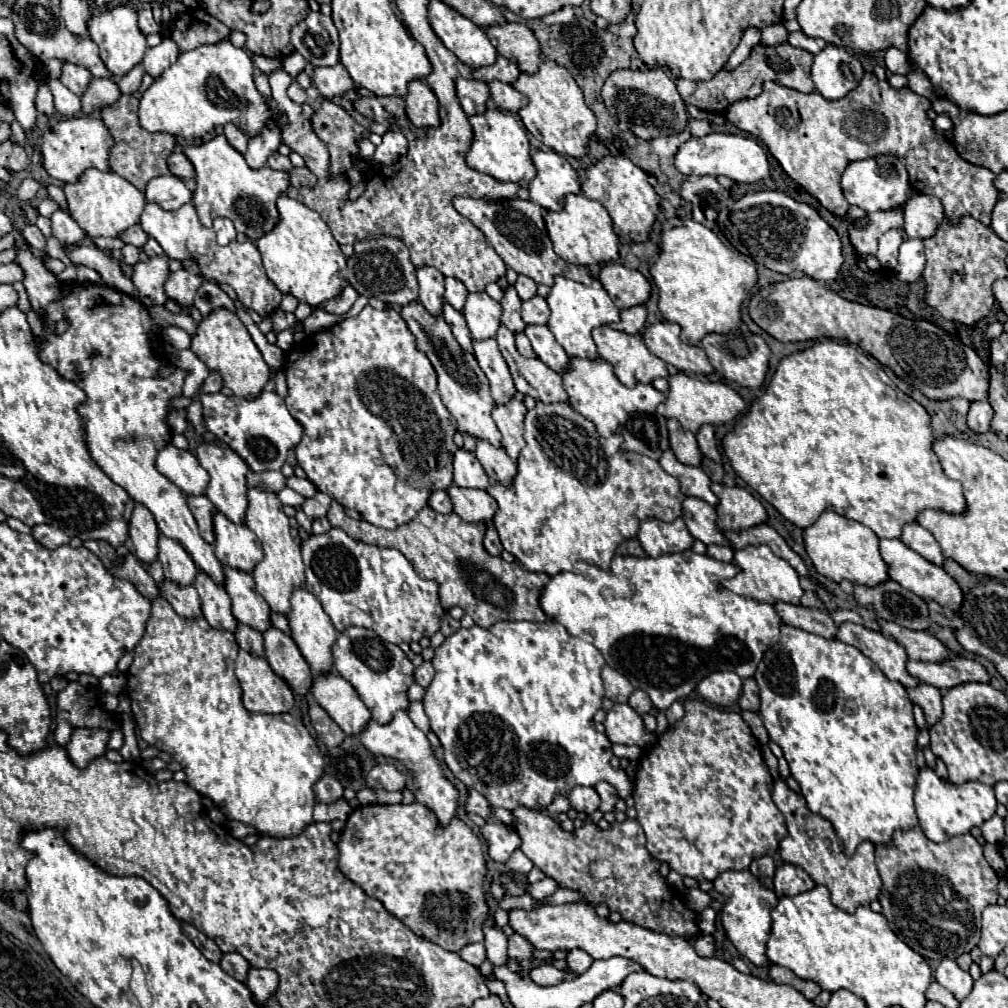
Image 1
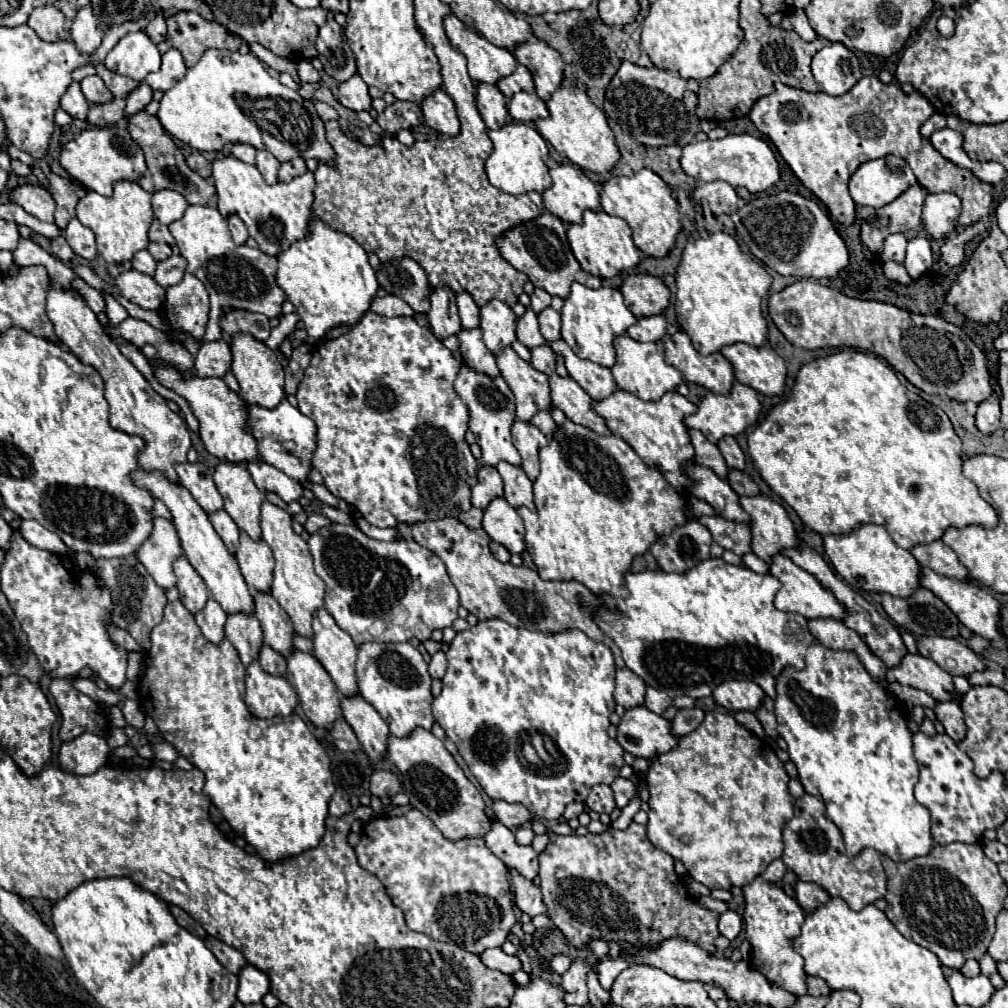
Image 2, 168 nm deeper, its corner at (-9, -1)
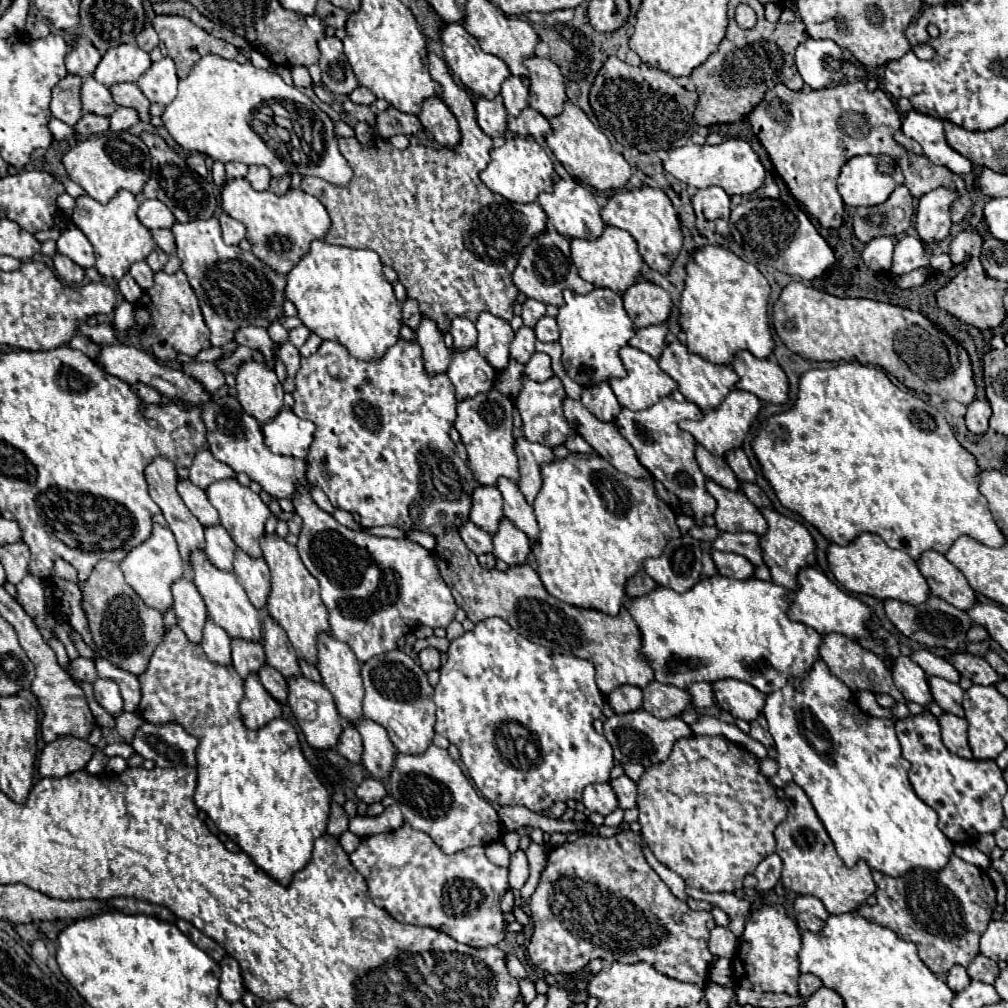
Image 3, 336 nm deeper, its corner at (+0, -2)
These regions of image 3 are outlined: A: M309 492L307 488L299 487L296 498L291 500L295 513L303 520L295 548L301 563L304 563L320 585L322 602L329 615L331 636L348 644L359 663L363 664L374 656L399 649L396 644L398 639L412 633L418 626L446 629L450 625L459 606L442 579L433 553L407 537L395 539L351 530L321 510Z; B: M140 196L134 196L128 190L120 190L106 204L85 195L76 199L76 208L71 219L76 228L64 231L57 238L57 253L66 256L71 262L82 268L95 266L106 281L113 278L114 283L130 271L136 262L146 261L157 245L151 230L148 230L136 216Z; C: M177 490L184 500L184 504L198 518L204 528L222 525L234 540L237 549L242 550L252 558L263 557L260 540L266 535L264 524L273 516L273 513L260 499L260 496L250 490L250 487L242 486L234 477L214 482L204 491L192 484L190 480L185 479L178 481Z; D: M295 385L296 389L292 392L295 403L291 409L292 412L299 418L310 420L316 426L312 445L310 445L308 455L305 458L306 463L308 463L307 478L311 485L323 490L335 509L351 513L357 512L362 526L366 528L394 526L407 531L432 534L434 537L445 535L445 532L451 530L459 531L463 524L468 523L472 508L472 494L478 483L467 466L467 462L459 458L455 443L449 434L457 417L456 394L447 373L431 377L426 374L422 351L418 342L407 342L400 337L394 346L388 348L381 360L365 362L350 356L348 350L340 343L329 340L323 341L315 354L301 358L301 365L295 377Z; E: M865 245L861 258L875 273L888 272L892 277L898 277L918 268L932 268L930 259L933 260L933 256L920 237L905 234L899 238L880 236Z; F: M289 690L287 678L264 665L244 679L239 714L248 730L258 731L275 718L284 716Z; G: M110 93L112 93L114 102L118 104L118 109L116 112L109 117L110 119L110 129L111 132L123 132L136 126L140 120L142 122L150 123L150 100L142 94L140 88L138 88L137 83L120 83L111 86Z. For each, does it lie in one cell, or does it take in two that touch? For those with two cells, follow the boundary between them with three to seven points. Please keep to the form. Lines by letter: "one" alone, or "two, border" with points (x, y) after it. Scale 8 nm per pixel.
A: one
B: two, border (76, 227), (85, 235), (91, 245), (95, 265)
C: two, border (205, 491), (209, 503), (217, 511), (219, 524)
D: one
E: two, border (896, 238), (892, 255), (888, 272)
F: two, border (257, 673), (256, 675), (261, 685), (277, 701), (285, 706)
G: two, border (119, 107), (131, 107), (140, 119)

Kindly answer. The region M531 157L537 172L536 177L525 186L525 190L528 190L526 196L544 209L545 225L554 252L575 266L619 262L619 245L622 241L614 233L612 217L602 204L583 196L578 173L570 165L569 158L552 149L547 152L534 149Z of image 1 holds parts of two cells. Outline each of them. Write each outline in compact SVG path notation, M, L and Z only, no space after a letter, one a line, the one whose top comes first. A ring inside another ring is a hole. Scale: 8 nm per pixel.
M552 149L532 150L531 157L536 167L536 177L525 186L526 196L544 211L561 211L569 194L581 194L578 173L569 163L569 158Z
M583 193L569 194L561 211L544 211L544 220L554 252L565 262L582 267L619 262L622 241L614 233L612 217L602 204L586 198Z

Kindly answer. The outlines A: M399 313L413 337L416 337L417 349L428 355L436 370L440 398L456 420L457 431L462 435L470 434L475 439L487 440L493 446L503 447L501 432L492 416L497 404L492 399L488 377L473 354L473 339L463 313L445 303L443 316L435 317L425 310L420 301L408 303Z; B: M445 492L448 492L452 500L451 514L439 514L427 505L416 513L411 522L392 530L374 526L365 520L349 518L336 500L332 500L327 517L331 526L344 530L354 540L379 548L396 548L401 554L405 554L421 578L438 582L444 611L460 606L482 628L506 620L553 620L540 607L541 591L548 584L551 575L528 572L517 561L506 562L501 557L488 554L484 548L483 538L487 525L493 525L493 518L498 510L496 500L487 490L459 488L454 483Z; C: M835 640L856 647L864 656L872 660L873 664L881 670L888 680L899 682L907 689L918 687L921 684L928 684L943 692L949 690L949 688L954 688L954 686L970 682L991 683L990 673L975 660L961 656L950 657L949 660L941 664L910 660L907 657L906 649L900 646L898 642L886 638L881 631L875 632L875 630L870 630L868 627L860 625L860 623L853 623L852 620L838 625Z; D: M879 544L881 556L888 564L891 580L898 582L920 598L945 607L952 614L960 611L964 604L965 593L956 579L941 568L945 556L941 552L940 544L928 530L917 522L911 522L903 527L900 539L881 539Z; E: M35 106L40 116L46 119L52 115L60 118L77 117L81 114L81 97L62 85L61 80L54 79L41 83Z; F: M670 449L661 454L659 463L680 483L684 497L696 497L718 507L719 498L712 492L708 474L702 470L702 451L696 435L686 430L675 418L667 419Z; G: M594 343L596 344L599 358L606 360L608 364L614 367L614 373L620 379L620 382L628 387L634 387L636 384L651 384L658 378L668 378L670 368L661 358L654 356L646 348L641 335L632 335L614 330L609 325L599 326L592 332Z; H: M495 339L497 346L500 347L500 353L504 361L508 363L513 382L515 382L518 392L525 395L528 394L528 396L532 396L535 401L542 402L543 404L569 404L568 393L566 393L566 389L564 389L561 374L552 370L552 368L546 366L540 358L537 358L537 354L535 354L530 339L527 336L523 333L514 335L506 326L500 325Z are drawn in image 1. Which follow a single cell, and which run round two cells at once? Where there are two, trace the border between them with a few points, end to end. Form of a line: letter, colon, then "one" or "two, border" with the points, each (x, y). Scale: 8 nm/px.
A: two, border (443, 316), (443, 320), (455, 340), (465, 350), (472, 353)
B: two, border (453, 511), (467, 522), (482, 522), (486, 525)
C: two, border (908, 659), (906, 661), (907, 670), (921, 683)
D: two, border (898, 539), (919, 553), (940, 567)
E: two, border (48, 82), (52, 98), (56, 114)
F: two, border (670, 448), (674, 455), (683, 463), (700, 467)
G: one
H: two, border (515, 335), (514, 343), (517, 351), (526, 357), (536, 358)

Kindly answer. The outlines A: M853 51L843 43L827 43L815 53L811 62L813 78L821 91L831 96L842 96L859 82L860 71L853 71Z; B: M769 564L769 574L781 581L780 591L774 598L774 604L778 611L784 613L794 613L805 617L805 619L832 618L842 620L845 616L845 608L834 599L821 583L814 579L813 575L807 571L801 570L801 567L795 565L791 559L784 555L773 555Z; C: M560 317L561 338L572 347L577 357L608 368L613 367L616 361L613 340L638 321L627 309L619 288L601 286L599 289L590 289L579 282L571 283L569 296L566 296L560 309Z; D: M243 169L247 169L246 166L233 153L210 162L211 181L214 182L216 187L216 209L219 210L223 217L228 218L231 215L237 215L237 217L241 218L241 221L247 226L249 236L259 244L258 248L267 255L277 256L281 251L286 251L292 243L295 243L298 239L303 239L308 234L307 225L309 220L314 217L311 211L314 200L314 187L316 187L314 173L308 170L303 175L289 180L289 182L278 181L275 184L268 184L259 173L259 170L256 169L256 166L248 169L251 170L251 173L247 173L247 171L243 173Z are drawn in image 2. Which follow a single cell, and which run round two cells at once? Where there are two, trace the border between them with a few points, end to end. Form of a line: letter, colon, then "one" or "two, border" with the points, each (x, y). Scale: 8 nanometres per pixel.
A: one
B: one
C: one
D: one

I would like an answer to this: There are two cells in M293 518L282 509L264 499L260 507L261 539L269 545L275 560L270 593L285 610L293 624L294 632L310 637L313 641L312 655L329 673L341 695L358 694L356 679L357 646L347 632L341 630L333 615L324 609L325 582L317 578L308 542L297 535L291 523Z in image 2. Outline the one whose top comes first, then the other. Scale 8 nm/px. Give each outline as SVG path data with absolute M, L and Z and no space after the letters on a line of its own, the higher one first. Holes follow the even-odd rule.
M264 499L260 507L261 539L269 545L275 560L270 593L285 610L293 624L294 632L313 638L312 615L316 609L324 608L325 582L317 578L313 557L308 542L297 535L291 523L293 518L282 509Z
M316 609L312 615L313 652L329 673L341 695L358 694L356 679L357 646L341 630L327 609Z

